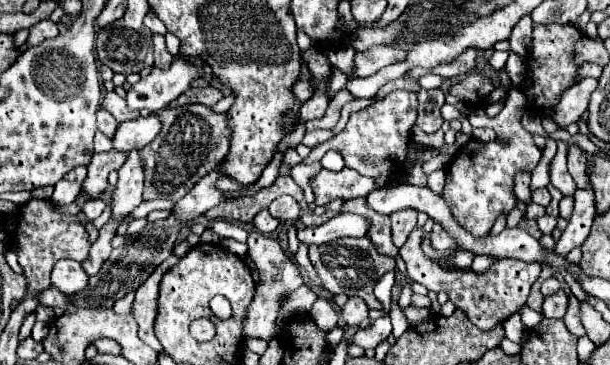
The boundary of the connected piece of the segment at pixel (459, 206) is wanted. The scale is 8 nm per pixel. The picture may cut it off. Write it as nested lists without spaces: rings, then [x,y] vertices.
[[[504,107],[498,115],[496,121],[500,119],[500,131],[498,131],[498,139],[492,143],[480,143],[470,139],[468,145],[464,145],[464,149],[460,149],[456,153],[454,163],[448,167],[448,175],[446,175],[446,185],[444,185],[444,199],[448,203],[448,207],[452,209],[454,219],[466,229],[470,231],[474,237],[482,237],[488,235],[494,221],[498,219],[500,213],[510,213],[516,205],[516,197],[514,197],[514,175],[518,171],[532,171],[542,153],[540,149],[534,145],[532,135],[528,131],[522,129],[520,125],[520,117],[522,117],[524,107]]]

